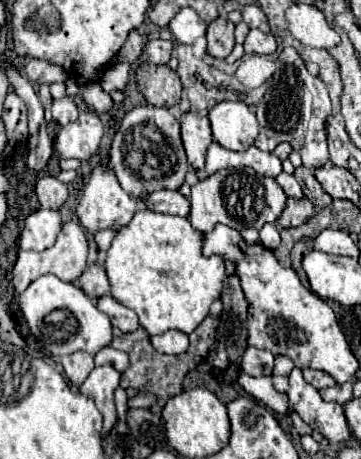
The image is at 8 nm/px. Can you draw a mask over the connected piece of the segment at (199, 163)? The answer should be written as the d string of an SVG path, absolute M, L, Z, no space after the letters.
M188 112L180 116L182 140L188 154L188 164L192 168L204 168L206 150L212 144L212 130L206 116L198 116L196 112Z

